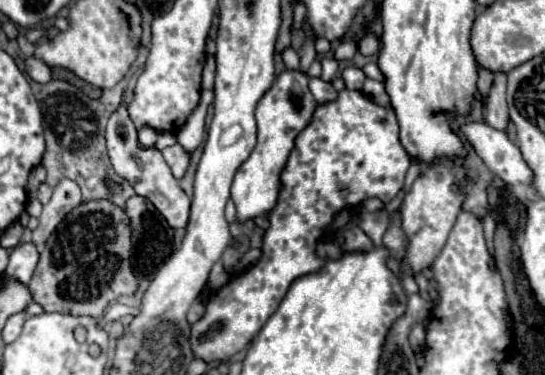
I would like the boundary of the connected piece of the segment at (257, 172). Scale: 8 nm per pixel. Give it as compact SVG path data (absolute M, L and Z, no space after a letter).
M286 69L282 71L274 85L264 93L256 107L258 123L258 143L252 155L238 167L232 183L232 201L236 203L236 217L240 221L254 219L272 211L280 191L280 171L286 165L286 159L294 147L296 135L310 123L316 109L316 99L308 89L308 75L302 71Z

